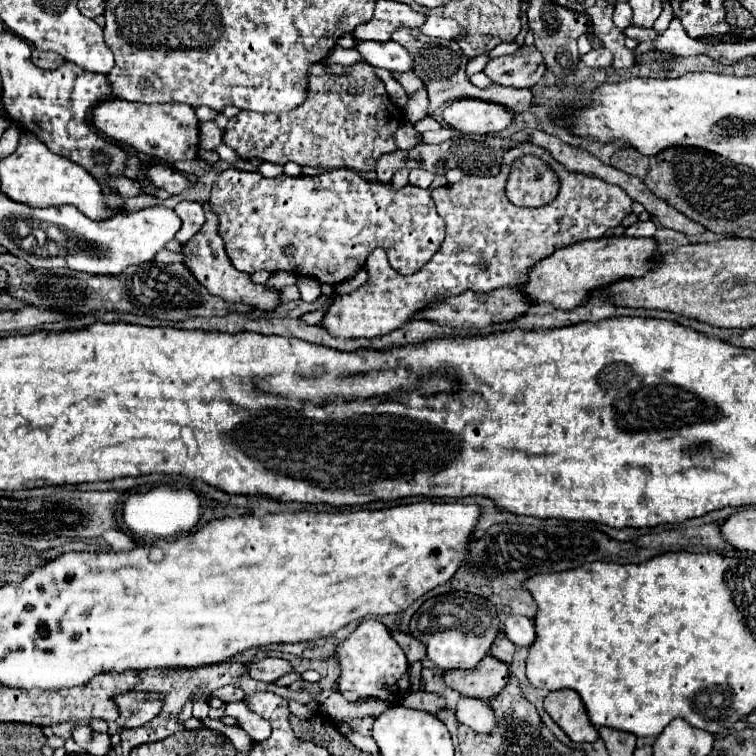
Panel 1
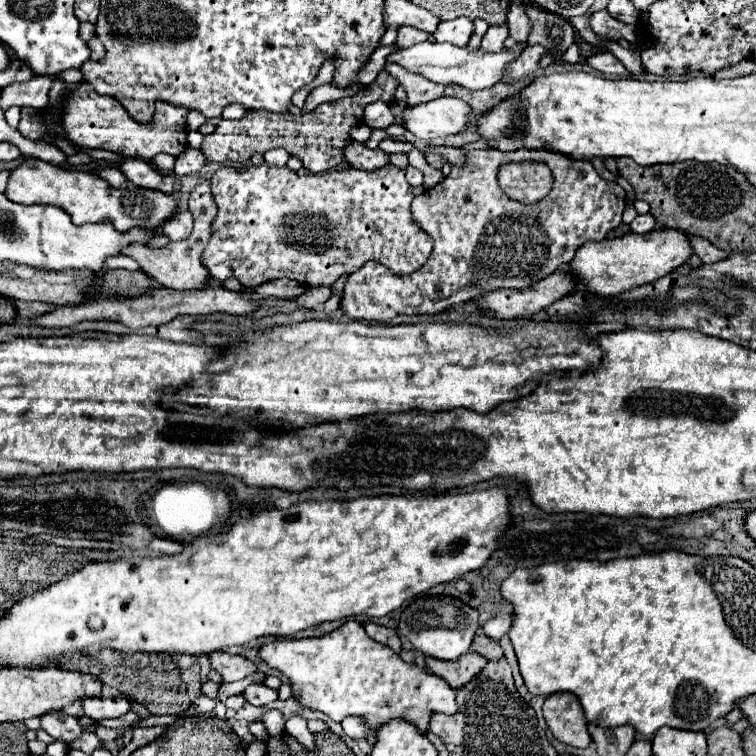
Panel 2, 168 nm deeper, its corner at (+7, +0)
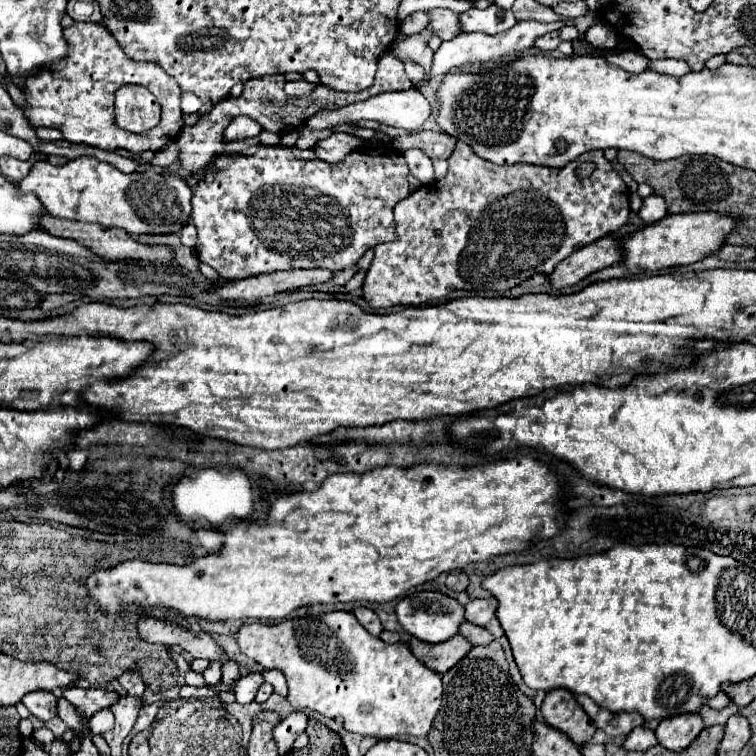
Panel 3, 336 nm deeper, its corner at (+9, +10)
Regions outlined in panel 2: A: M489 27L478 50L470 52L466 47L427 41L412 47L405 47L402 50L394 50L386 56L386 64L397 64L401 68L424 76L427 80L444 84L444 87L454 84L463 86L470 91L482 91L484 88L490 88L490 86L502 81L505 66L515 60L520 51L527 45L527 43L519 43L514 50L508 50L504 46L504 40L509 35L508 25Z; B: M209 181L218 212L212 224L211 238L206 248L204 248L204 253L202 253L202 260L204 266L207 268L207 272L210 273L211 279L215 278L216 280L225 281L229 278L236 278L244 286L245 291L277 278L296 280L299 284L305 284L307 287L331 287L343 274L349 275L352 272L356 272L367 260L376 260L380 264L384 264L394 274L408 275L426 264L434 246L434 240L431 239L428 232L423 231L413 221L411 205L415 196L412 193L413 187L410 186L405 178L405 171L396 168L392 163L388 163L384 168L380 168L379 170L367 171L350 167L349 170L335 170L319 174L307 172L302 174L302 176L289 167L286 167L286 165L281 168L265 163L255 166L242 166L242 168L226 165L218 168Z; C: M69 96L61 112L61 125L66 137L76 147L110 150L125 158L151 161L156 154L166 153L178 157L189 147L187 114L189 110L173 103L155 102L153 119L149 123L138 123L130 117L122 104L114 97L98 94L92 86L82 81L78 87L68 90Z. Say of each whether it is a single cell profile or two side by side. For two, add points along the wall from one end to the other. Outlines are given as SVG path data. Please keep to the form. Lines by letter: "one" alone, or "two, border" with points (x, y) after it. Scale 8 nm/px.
A: two, border (504, 46), (497, 52), (484, 52), (479, 49)
B: one
C: one

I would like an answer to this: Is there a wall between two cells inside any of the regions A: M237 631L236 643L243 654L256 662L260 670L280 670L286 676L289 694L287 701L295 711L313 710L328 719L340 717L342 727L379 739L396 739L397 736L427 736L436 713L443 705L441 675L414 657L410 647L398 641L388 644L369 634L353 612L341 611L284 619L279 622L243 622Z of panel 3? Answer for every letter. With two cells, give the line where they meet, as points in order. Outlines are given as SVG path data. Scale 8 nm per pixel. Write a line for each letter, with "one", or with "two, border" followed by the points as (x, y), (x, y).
A: one

